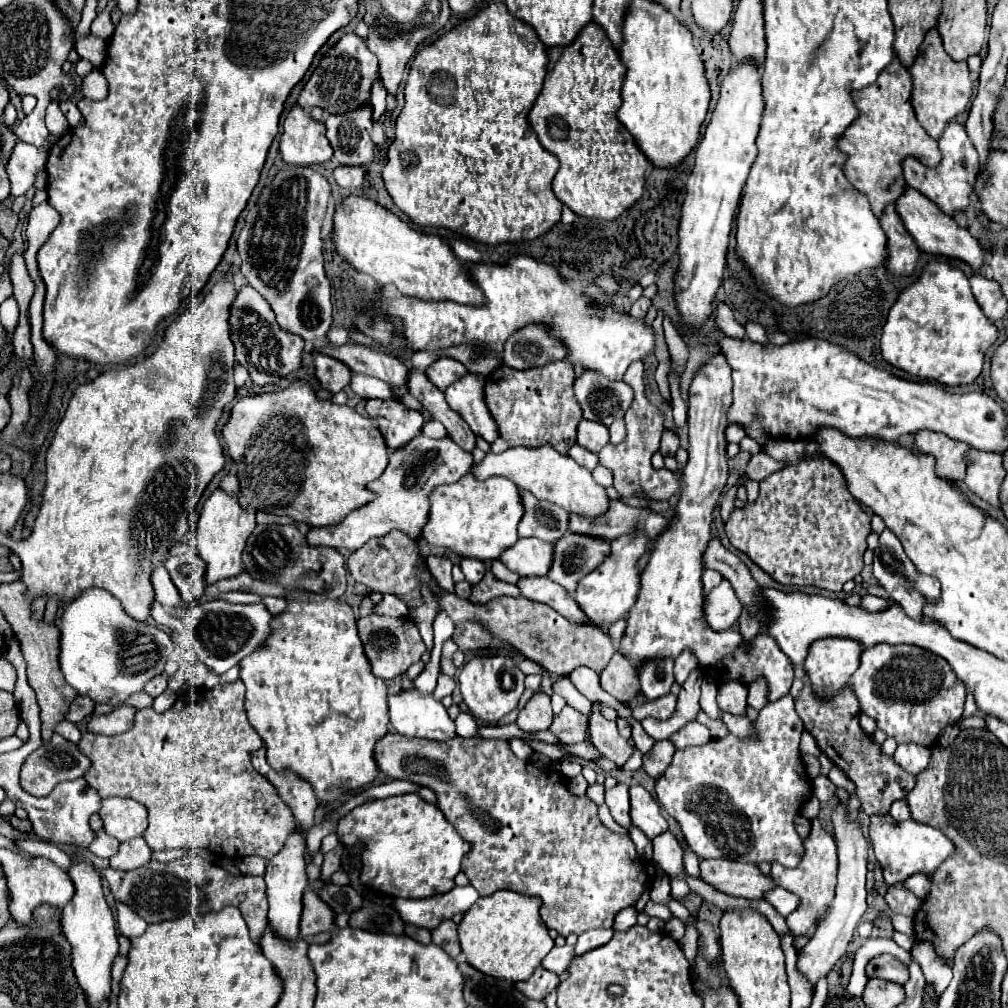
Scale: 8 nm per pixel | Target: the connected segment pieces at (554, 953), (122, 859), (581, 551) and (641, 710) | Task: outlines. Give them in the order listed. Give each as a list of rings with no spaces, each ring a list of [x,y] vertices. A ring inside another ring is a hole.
[[[565,944],[565,946],[561,946],[561,948],[553,948],[553,950],[545,956],[543,968],[551,970],[551,972],[555,972],[555,974],[563,974],[563,972],[569,968],[573,956],[575,956],[573,946],[567,946],[567,944]]]
[[[139,836],[139,838],[123,842],[119,846],[119,852],[109,862],[111,862],[111,868],[133,870],[135,866],[143,866],[143,862],[149,862],[149,860],[151,860],[151,848]]]
[[[567,532],[555,544],[555,562],[547,576],[567,592],[575,592],[579,580],[607,558],[607,550],[609,542]]]
[[[665,694],[657,700],[645,700],[643,704],[633,708],[633,718],[643,720],[643,718],[657,718],[657,720],[667,720],[673,716],[677,706],[677,696],[673,694]]]

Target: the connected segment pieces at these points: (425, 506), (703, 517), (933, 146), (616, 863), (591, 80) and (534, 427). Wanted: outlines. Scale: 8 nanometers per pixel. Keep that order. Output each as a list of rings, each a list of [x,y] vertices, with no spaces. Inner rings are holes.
[[[419,434],[413,438],[403,450],[395,450],[389,458],[389,466],[381,474],[381,478],[373,480],[367,488],[377,492],[377,498],[359,510],[353,510],[345,520],[339,524],[311,528],[307,534],[307,542],[313,546],[325,544],[333,548],[349,548],[357,550],[371,538],[387,536],[391,530],[399,530],[409,538],[417,540],[421,536],[423,526],[429,518],[429,494],[441,484],[453,484],[461,476],[471,470],[473,456],[465,450],[459,450],[451,438],[431,440]]]
[[[723,354],[711,356],[695,374],[693,384],[689,388],[689,460],[683,468],[681,476],[681,496],[675,506],[675,516],[669,522],[667,530],[663,530],[651,548],[651,556],[641,576],[641,590],[637,602],[633,604],[627,616],[627,630],[619,644],[619,652],[633,662],[633,666],[641,666],[643,662],[659,656],[677,658],[685,646],[689,646],[699,658],[699,666],[707,668],[731,654],[735,646],[743,642],[741,632],[731,626],[727,630],[715,632],[705,616],[703,616],[703,552],[709,544],[713,510],[717,508],[719,496],[727,482],[727,440],[725,428],[727,410],[731,406],[731,366],[727,364]]]
[[[895,58],[877,78],[875,84],[855,92],[855,104],[859,108],[859,118],[845,130],[839,138],[839,148],[849,156],[845,164],[847,180],[865,194],[871,202],[871,210],[879,218],[887,204],[895,204],[899,194],[905,190],[903,180],[903,158],[917,158],[929,168],[939,166],[941,152],[937,142],[921,128],[911,106],[911,74]],[[891,190],[891,192],[889,192]]]
[[[387,734],[383,740],[377,742],[375,748],[375,760],[379,764],[379,768],[395,778],[395,780],[407,780],[425,788],[431,788],[437,794],[437,806],[443,812],[443,816],[455,826],[455,830],[459,832],[459,836],[469,844],[469,852],[463,856],[463,864],[461,870],[465,872],[465,876],[469,878],[471,886],[481,894],[481,896],[489,896],[497,890],[513,890],[519,892],[523,896],[539,896],[541,898],[541,918],[545,922],[545,926],[549,930],[557,930],[559,936],[569,936],[569,934],[583,934],[585,930],[591,928],[611,928],[615,914],[623,908],[635,906],[635,902],[641,898],[641,894],[645,890],[651,888],[653,876],[649,874],[649,866],[651,862],[643,860],[637,850],[635,844],[631,842],[629,836],[619,836],[615,832],[611,832],[609,828],[605,828],[597,816],[597,804],[591,802],[587,796],[571,796],[565,786],[561,782],[565,782],[563,774],[559,774],[555,768],[545,766],[545,768],[537,768],[531,760],[519,760],[509,744],[505,740],[487,740],[487,738],[451,738],[447,742],[427,742],[421,738],[407,738],[401,734]]]
[[[589,22],[573,44],[549,50],[547,78],[537,96],[529,124],[545,150],[561,162],[553,178],[555,196],[577,216],[615,220],[643,194],[649,160],[617,120],[625,66],[605,30]]]
[[[565,360],[529,370],[499,366],[495,372],[491,372],[485,382],[485,402],[491,416],[499,424],[501,438],[507,440],[511,448],[537,448],[551,444],[555,446],[555,450],[559,450],[559,454],[567,454],[569,446],[575,444],[577,424],[583,420],[579,412],[579,402],[575,402],[573,380],[573,366]]]

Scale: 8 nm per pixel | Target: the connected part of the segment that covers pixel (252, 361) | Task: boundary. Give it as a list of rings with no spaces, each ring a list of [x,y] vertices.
[[[243,286],[231,306],[231,340],[235,344],[237,364],[247,368],[253,384],[259,388],[273,386],[273,376],[285,378],[301,368],[303,340],[279,330],[271,306],[267,306],[261,294],[257,294],[257,290],[251,290],[251,286]]]

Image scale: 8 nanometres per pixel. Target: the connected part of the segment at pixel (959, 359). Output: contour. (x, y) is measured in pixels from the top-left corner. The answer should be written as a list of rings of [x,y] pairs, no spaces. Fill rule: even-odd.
[[[931,262],[925,266],[921,278],[905,288],[889,310],[887,324],[883,326],[881,356],[891,366],[923,380],[945,386],[973,384],[981,374],[985,352],[997,340],[997,328],[991,322],[1003,318],[1005,312],[1007,300],[995,280],[979,274],[967,280],[959,268],[945,262]]]

